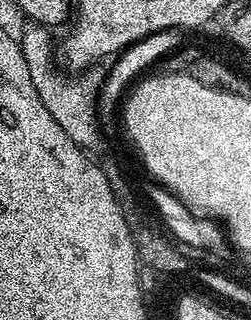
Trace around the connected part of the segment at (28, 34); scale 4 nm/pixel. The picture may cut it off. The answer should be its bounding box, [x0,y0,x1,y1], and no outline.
[20,26,99,148]

